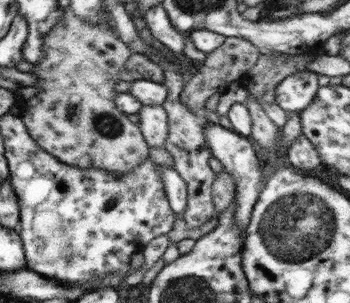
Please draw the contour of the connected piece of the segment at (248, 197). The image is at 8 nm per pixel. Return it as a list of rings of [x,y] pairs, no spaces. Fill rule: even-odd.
[[[210,123],[205,130],[204,138],[206,139],[214,158],[221,162],[224,171],[235,178],[237,200],[235,219],[237,225],[241,228],[241,246],[243,246],[245,228],[249,225],[253,206],[258,200],[260,191],[264,188],[261,183],[263,175],[262,170],[260,169],[260,162],[258,161],[258,157],[256,157],[256,151],[254,151],[254,148],[248,139],[243,135],[231,131],[230,127],[225,126],[224,124],[219,125]]]

